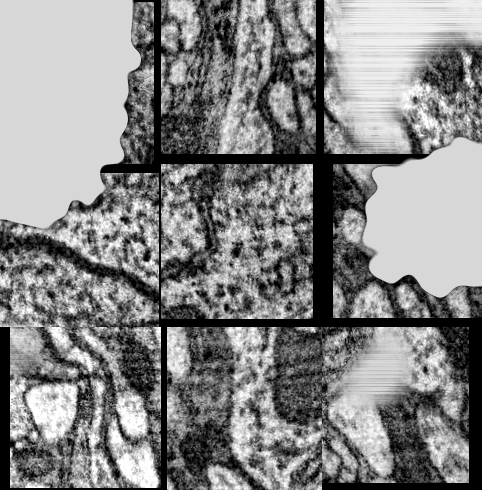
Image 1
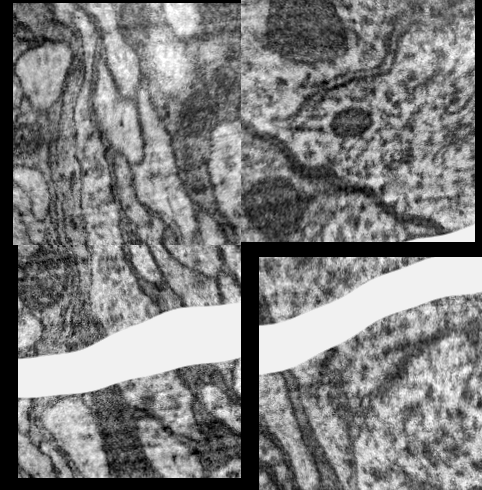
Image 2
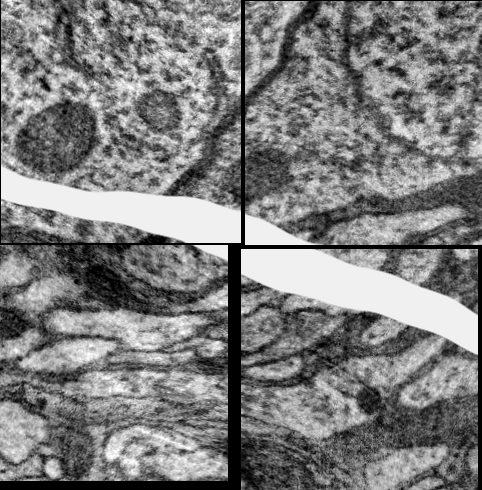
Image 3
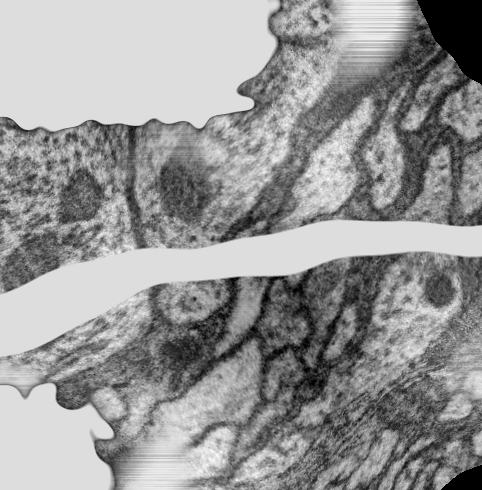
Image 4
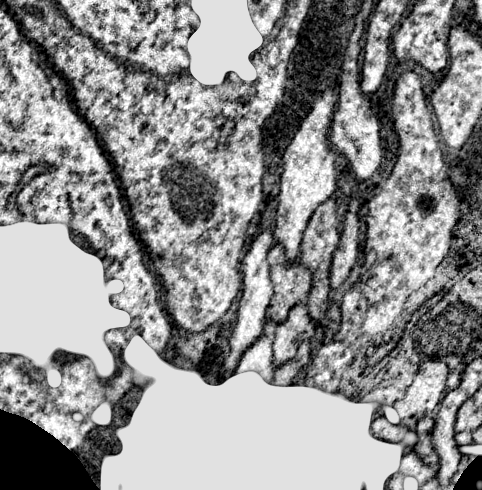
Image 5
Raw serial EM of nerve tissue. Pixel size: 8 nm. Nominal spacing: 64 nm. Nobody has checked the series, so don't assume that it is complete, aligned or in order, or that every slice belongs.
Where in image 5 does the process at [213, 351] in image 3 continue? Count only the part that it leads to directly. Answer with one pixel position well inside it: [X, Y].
[290, 334]

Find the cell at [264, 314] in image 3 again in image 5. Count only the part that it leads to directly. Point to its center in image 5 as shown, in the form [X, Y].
[291, 283]

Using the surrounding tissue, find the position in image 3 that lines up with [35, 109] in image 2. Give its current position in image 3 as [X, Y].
[53, 442]

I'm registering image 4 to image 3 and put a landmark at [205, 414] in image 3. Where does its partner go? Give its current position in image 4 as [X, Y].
[354, 419]

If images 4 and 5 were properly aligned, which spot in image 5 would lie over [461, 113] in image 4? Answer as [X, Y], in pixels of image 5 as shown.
[418, 52]

